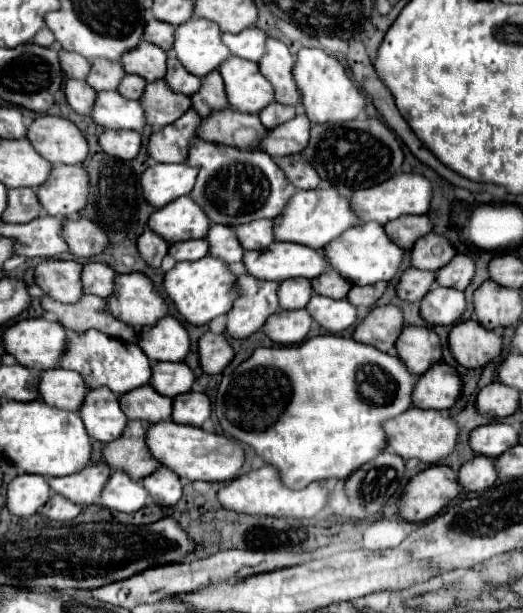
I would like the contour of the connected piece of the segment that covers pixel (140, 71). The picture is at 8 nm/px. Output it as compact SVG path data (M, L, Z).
M143 41L131 53L123 53L123 69L125 73L139 75L145 81L157 81L165 77L165 59L167 53L163 49Z

